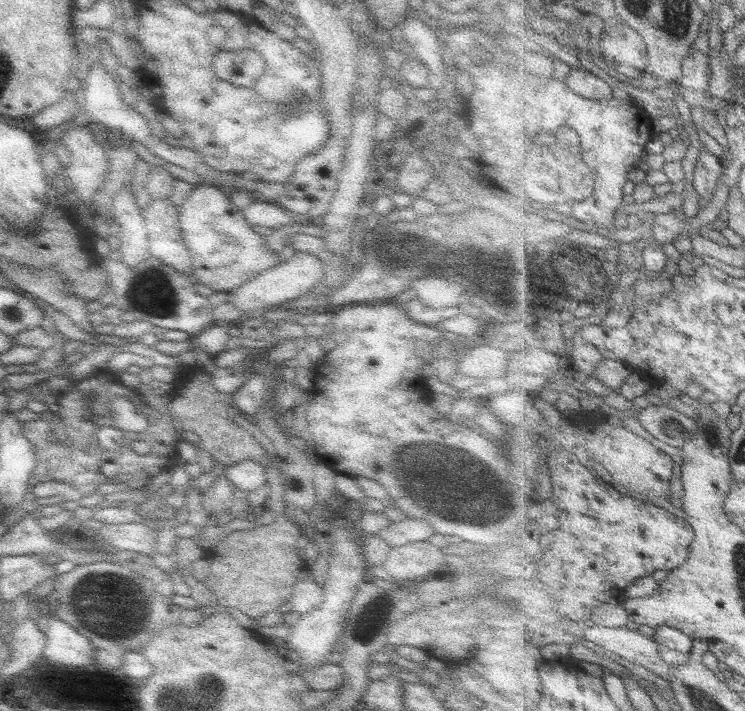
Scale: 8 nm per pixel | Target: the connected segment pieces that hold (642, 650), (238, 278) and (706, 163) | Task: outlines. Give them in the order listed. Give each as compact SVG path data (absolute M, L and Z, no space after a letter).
M596 624L592 628L588 628L584 636L588 640L592 640L592 643L596 642L596 645L604 646L604 649L610 648L610 650L618 652L622 659L627 659L635 663L636 666L643 666L660 679L667 681L673 688L670 683L671 678L669 678L673 668L661 656L661 645L655 642L654 637L648 638L642 632L630 630L626 626L604 628L604 626Z
M197 184L179 209L179 226L191 255L194 273L200 283L212 288L220 297L285 259L271 250L267 238L255 232L244 211L232 204L233 192L212 184Z
M707 148L701 151L699 158L695 172L695 189L702 199L713 199L718 188L718 179L726 170L722 170L722 160Z

